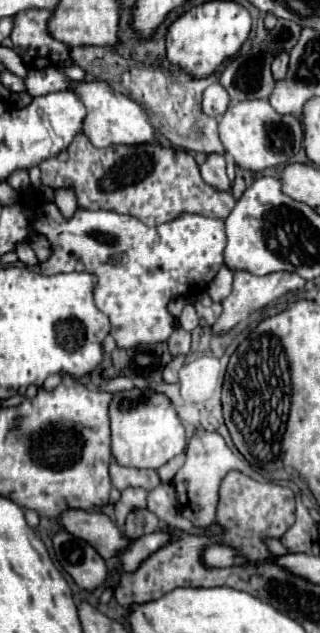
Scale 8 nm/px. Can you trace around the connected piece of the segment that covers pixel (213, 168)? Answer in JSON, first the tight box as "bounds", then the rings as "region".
{"bounds":[201,154,231,192],"region":[[[209,154],[205,164],[201,166],[201,176],[209,186],[213,186],[219,192],[229,192],[231,188],[231,182],[225,174],[225,156]]]}

